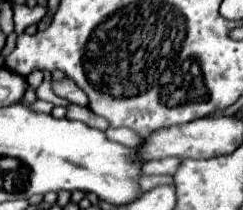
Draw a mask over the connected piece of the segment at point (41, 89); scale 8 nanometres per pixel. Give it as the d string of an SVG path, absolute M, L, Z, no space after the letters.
M43 71L43 74L43 82L36 90L37 97L41 100L51 102L54 106L58 106L58 104L61 104L62 106L68 106L70 104L68 100L58 97L52 92L51 73Z

